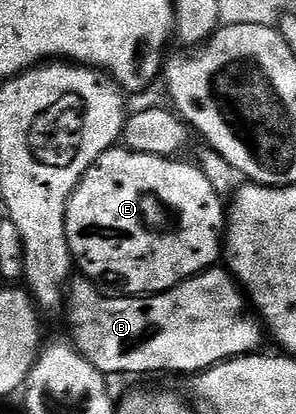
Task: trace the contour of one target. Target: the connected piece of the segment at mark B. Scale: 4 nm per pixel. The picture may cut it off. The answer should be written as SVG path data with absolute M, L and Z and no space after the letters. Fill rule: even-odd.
M213 266L207 272L184 280L168 292L154 296L112 294L103 296L97 285L87 278L73 279L66 292L68 328L76 351L87 358L100 372L188 372L199 374L223 360L255 353L262 336L262 324L250 307L239 284L223 267Z

